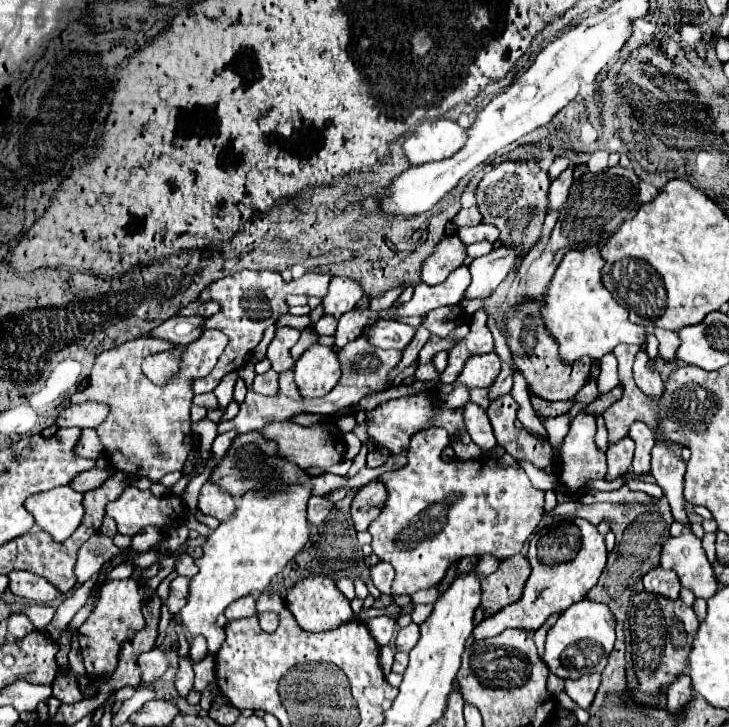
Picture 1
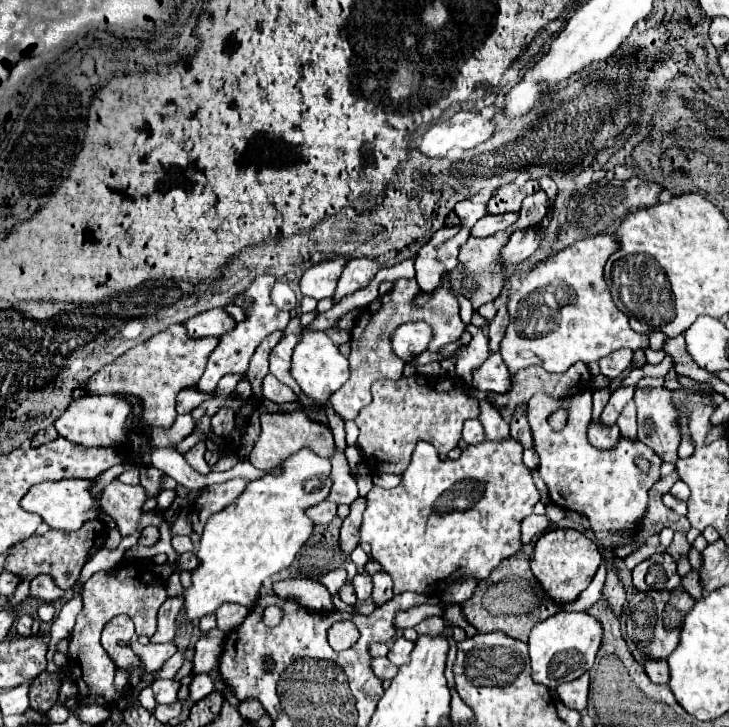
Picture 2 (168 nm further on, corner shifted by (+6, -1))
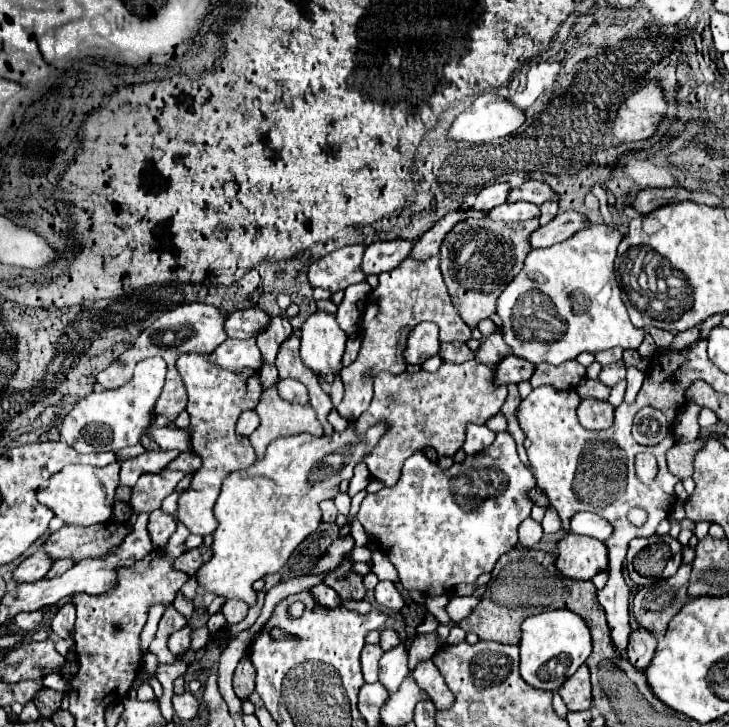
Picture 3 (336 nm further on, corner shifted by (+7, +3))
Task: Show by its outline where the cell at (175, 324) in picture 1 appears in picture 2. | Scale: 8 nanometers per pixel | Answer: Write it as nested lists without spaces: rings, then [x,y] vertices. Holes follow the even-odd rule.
[[[214,308],[190,318],[188,322],[184,322],[184,326],[192,338],[202,338],[202,336],[220,338],[222,334],[234,330],[236,320],[224,308]]]

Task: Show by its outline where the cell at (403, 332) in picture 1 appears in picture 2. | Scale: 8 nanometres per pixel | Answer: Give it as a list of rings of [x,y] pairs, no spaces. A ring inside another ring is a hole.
[[[408,322],[394,332],[392,348],[396,356],[400,356],[408,364],[424,350],[428,350],[430,338],[432,338],[432,330],[426,322]]]

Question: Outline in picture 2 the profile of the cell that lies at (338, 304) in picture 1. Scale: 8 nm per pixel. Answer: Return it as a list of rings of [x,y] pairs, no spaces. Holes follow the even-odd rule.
[[[370,258],[350,260],[346,264],[340,280],[338,280],[334,302],[340,302],[340,298],[344,298],[344,296],[348,296],[360,288],[366,288],[380,268],[382,268],[382,264],[376,260],[370,260]]]

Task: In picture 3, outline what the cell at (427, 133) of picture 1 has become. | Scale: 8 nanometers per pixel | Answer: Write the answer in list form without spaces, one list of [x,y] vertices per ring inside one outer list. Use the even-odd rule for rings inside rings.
[[[483,94],[455,118],[447,132],[447,140],[473,144],[489,142],[513,134],[523,122],[523,110],[497,94]]]

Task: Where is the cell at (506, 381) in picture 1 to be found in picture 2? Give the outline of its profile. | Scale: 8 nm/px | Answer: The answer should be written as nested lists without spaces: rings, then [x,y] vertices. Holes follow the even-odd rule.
[[[604,232],[594,238],[578,240],[558,254],[546,258],[544,262],[536,264],[526,276],[520,278],[520,286],[504,296],[510,322],[500,342],[500,354],[510,372],[518,372],[528,366],[542,366],[546,372],[566,372],[576,362],[598,362],[600,358],[620,348],[648,348],[648,334],[638,334],[630,328],[628,316],[618,310],[604,282],[604,264],[616,250],[618,238],[614,232]]]

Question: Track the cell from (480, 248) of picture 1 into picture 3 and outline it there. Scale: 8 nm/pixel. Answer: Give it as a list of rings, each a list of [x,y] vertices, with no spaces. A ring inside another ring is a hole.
[[[467,218],[453,226],[445,236],[439,258],[449,296],[457,306],[463,322],[467,326],[477,326],[479,320],[489,318],[495,312],[495,300],[501,290],[519,274],[525,256],[529,254],[529,234],[539,226],[539,218],[529,218],[525,222],[511,222],[499,226],[499,222],[489,222],[487,218]]]

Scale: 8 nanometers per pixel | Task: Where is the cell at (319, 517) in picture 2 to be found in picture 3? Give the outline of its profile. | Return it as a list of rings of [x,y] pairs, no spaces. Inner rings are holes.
[[[323,500],[323,502],[319,504],[319,508],[321,508],[321,512],[323,512],[323,522],[335,522],[335,518],[337,518],[337,508],[335,508],[333,500]]]

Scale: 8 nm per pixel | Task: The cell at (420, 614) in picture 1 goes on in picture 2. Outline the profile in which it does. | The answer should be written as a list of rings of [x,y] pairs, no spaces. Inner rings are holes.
[[[432,616],[432,618],[426,618],[426,620],[422,620],[414,630],[420,634],[420,636],[440,636],[442,632],[444,632],[444,628],[446,628],[446,622],[442,620],[442,618],[436,618],[436,616]]]

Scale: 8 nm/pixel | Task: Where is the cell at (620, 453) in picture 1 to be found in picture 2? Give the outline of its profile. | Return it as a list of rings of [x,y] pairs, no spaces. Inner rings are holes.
[[[592,420],[588,426],[588,442],[600,450],[612,448],[620,438],[618,426],[606,426],[602,420]]]

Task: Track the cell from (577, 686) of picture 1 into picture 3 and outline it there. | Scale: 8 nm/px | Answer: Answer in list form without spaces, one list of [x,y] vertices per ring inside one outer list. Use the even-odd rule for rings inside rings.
[[[583,664],[561,688],[561,698],[569,710],[589,710],[591,708],[591,682],[589,668]]]

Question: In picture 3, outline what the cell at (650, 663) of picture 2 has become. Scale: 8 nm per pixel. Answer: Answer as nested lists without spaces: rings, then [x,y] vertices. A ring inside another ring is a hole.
[[[647,630],[633,632],[631,638],[629,638],[629,646],[627,646],[629,662],[637,670],[649,668],[649,664],[653,660],[653,654],[655,654],[655,646],[657,646],[657,638],[653,634],[647,634]]]

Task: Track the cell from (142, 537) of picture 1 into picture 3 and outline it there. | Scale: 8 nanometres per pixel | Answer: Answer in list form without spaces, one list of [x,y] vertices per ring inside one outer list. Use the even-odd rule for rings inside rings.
[[[155,510],[149,516],[147,530],[149,530],[151,542],[153,542],[153,550],[163,550],[167,546],[169,536],[175,530],[175,520],[173,520],[173,516],[169,516],[169,514],[161,512],[161,510]]]

